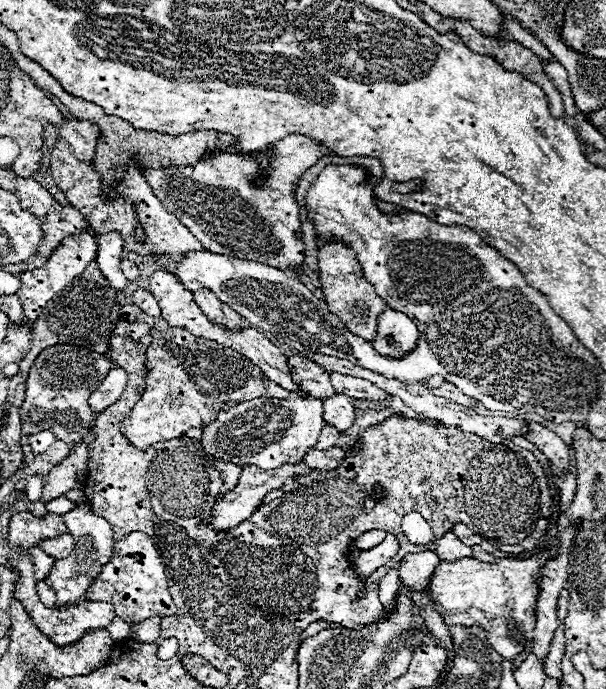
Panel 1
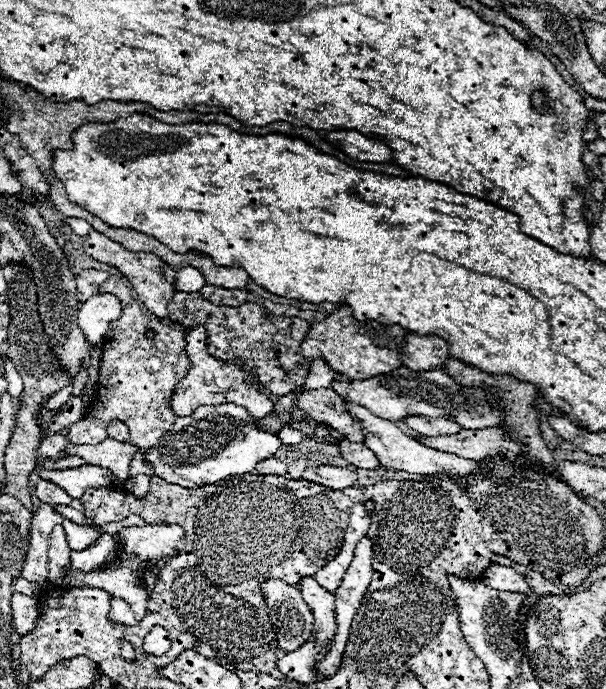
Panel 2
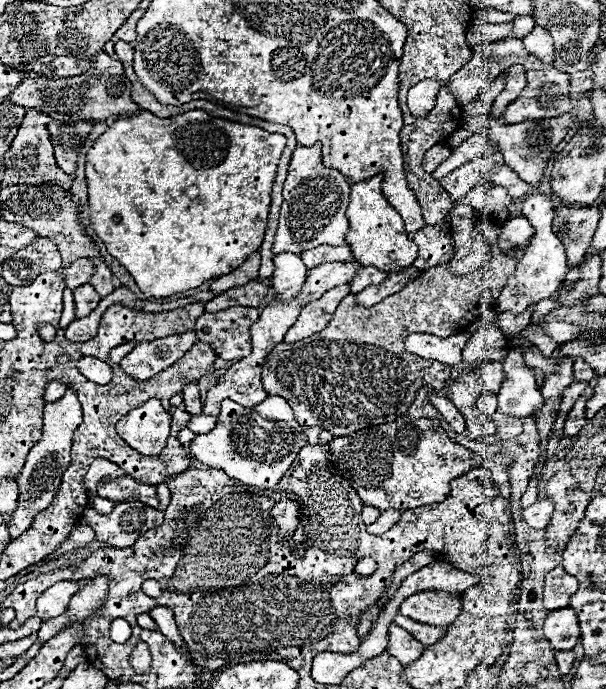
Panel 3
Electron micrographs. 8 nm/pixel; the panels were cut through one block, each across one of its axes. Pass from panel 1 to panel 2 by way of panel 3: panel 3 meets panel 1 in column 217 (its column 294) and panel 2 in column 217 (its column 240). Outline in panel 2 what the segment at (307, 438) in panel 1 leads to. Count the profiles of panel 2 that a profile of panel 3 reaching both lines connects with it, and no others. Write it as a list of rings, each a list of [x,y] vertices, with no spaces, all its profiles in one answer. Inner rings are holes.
[[[222,404],[200,406],[192,416],[178,416],[168,434],[162,436],[162,442],[156,448],[148,448],[144,458],[152,462],[156,476],[196,490],[228,476],[250,474],[258,462],[274,456],[280,448],[280,438],[272,432],[262,432],[246,408]]]

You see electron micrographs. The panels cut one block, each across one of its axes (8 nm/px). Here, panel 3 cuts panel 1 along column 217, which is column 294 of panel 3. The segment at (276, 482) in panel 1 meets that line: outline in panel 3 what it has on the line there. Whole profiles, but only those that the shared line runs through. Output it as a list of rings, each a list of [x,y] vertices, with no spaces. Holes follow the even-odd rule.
[[[288,498],[276,502],[274,508],[272,508],[272,518],[278,524],[278,528],[294,532],[296,526],[298,526],[298,506],[296,506],[296,502],[292,502]]]

